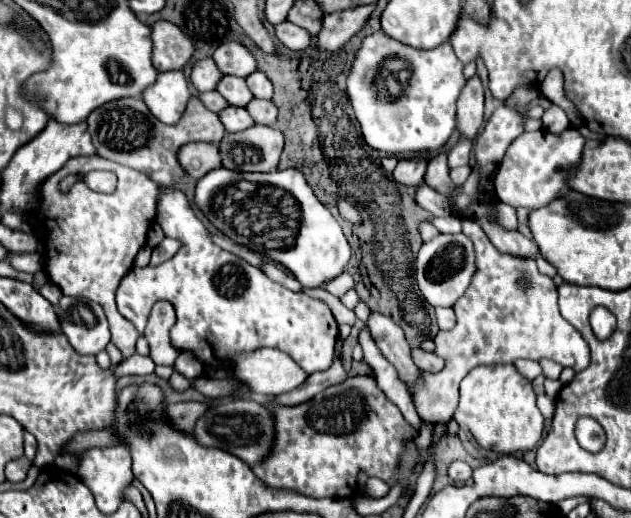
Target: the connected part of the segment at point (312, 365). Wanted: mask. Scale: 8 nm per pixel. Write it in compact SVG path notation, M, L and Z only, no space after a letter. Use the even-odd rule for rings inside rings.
M165 189L159 197L157 221L167 237L183 241L177 255L159 267L133 267L117 289L119 313L143 333L153 303L165 299L175 307L177 323L171 327L171 345L193 353L205 367L231 371L233 357L261 347L277 347L289 353L309 375L325 371L333 363L337 321L331 309L305 293L293 293L271 281L261 269L237 255L219 249L197 219L193 204L181 191Z

